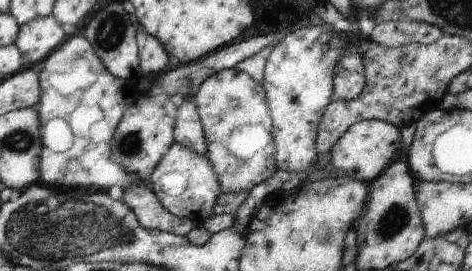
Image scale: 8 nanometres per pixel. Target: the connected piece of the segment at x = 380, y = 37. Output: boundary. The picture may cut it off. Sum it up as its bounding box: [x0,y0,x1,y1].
[368,22,443,48]

